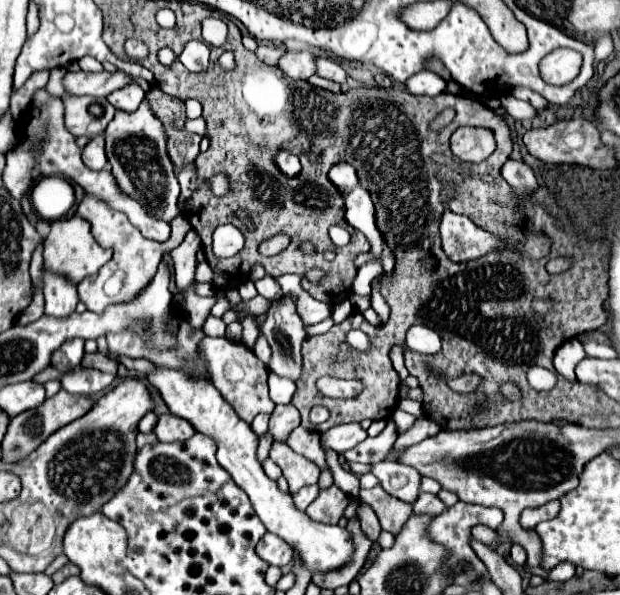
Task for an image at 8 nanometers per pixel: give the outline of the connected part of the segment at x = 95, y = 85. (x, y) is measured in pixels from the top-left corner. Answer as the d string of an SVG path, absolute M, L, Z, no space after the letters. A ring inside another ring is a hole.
M67 71L65 79L65 89L68 94L72 95L95 95L95 97L107 97L109 93L121 89L123 85L129 85L129 83L137 83L141 85L145 91L149 91L149 83L143 81L141 77L129 77L127 73L123 71L115 71L115 73L109 73L109 71L99 71L99 73L85 73L85 71Z

